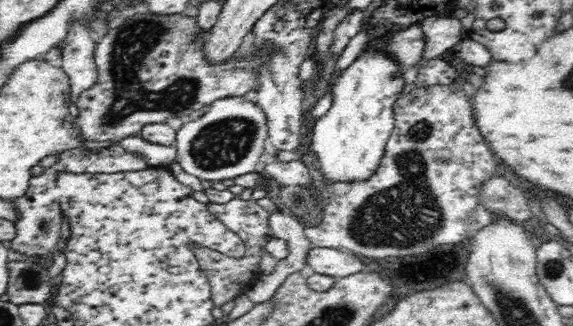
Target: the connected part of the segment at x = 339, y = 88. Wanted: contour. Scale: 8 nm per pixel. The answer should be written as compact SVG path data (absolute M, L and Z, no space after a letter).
M368 50L348 66L348 69L335 74L330 86L334 104L326 115L315 121L311 138L311 150L320 163L320 173L326 184L340 183L347 186L354 182L368 182L376 174L394 128L393 107L401 97L404 86L402 75L405 69L407 68L399 66L382 51Z

